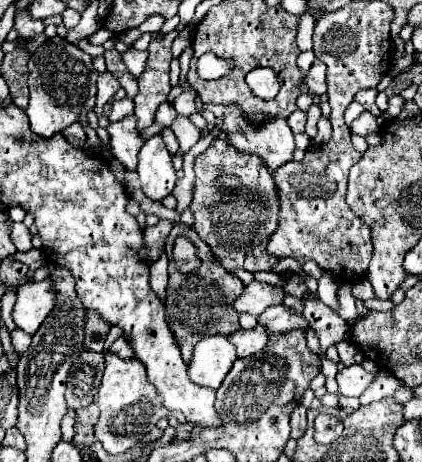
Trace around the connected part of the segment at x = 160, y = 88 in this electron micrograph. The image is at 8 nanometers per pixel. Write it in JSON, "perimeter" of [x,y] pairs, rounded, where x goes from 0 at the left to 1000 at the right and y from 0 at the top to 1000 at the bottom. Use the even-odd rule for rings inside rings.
{"perimeter":[[[417,63],[384,80],[363,82],[351,100],[351,130],[346,130],[346,152],[327,165],[327,186],[332,199],[318,212],[322,225],[322,255],[327,255],[327,277],[346,277],[365,264],[370,234],[393,221],[398,199],[403,199],[403,169],[398,169],[398,143],[408,130],[408,113],[389,91],[374,87],[412,87],[422,76]]]}

